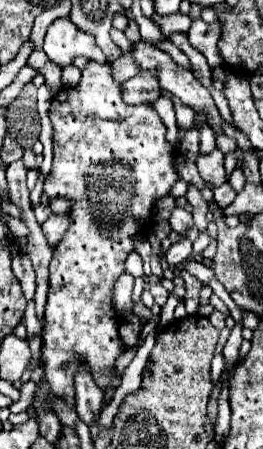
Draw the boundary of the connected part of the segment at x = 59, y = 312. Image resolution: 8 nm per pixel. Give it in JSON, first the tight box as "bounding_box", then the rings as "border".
{"bounding_box":[43,62,179,406],"border":[[[89,62],[83,68],[83,76],[77,86],[63,88],[55,94],[49,118],[55,130],[55,156],[53,168],[45,180],[45,194],[51,198],[63,196],[73,202],[73,208],[69,210],[71,224],[63,240],[55,246],[51,260],[51,286],[43,318],[43,378],[51,384],[51,394],[47,398],[49,404],[55,396],[59,396],[75,406],[73,378],[77,364],[87,362],[97,386],[103,390],[115,378],[115,358],[123,352],[123,344],[119,338],[119,318],[113,308],[111,288],[125,272],[125,258],[133,250],[131,236],[147,228],[151,208],[157,200],[169,194],[179,176],[173,164],[175,154],[165,140],[165,124],[161,122],[159,114],[151,104],[129,106],[123,102],[121,83],[113,79],[109,62]]]}

